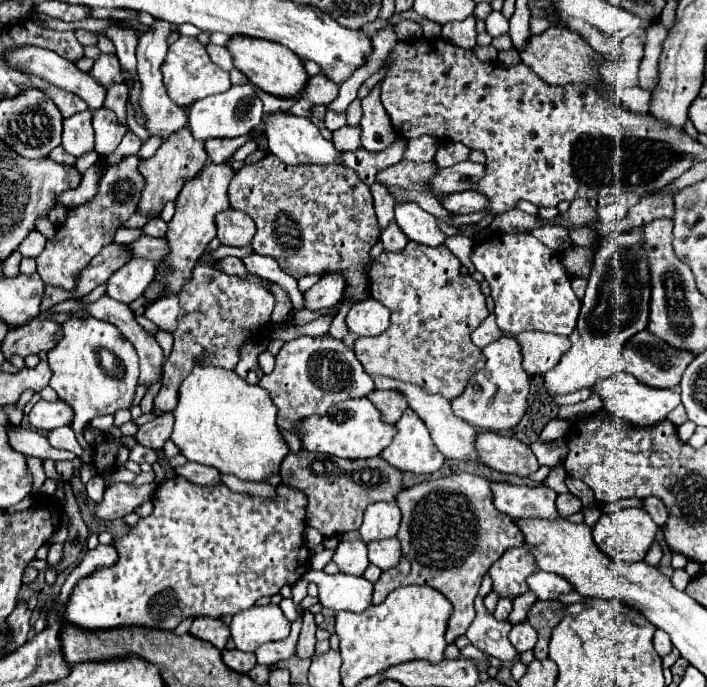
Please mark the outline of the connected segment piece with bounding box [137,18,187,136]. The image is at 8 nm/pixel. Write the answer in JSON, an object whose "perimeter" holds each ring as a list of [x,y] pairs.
{"perimeter":[[[155,18],[153,26],[139,36],[139,44],[137,44],[137,74],[141,78],[141,108],[145,108],[147,130],[149,130],[151,136],[155,136],[155,134],[169,136],[171,132],[175,132],[175,130],[179,130],[187,124],[185,110],[179,108],[177,104],[173,104],[171,98],[167,96],[165,86],[163,86],[163,76],[161,76],[161,70],[159,70],[159,66],[165,60],[167,48],[169,48],[167,38],[171,34],[171,26],[173,26],[171,22]]]}

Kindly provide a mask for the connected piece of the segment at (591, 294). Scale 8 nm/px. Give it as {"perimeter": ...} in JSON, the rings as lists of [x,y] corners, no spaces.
{"perimeter":[[[639,230],[609,234],[595,252],[587,292],[581,300],[581,312],[575,330],[569,334],[571,348],[561,362],[545,374],[549,398],[571,394],[581,388],[593,388],[599,380],[621,370],[619,354],[625,342],[649,324],[649,272],[641,252]]]}

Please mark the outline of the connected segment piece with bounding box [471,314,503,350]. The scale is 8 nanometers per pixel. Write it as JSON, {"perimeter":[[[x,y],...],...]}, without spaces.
{"perimeter":[[[489,314],[489,316],[477,326],[477,330],[471,334],[471,340],[473,340],[473,344],[475,344],[477,348],[483,350],[487,344],[491,344],[493,340],[497,340],[497,338],[501,338],[501,336],[503,336],[503,332],[497,328],[495,316]]]}

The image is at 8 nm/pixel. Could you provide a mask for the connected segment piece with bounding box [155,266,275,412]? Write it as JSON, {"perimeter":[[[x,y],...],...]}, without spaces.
{"perimeter":[[[195,266],[193,268],[191,278],[181,288],[181,312],[177,318],[177,330],[173,334],[175,342],[173,342],[173,350],[171,350],[169,358],[163,364],[163,382],[161,382],[159,394],[155,396],[155,408],[159,412],[171,412],[177,406],[179,386],[185,380],[185,376],[191,374],[197,358],[205,360],[207,366],[219,364],[225,370],[235,370],[245,342],[267,334],[267,328],[271,326],[271,312],[275,308],[275,296],[269,290],[269,286],[271,286],[271,282],[257,274],[245,274],[241,278],[241,276],[229,276],[225,272],[219,272],[213,266]]]}

